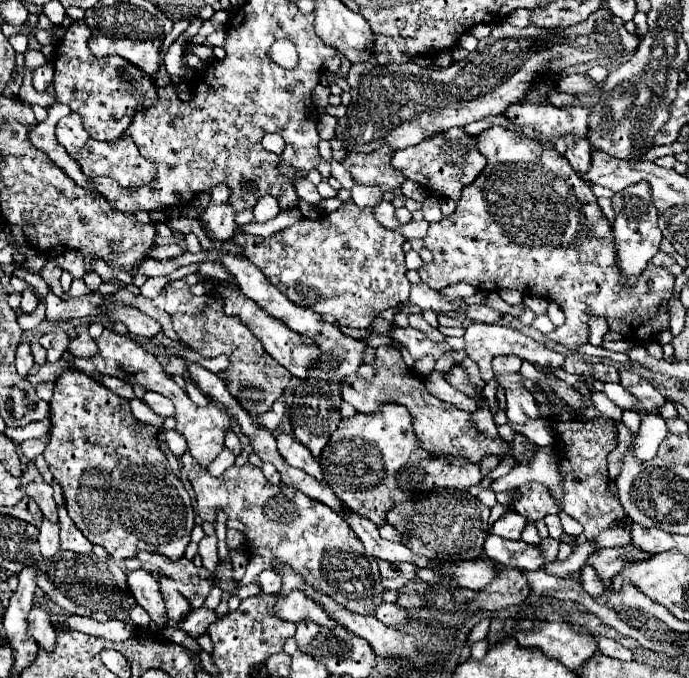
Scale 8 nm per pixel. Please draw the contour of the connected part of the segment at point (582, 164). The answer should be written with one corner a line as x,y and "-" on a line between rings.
564,139
566,151
564,157
570,161
572,169
580,175
584,175
590,167
590,143
586,139

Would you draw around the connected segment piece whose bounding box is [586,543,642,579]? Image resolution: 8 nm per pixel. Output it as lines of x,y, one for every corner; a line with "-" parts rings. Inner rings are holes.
632,543
624,547
614,547
614,549
600,549
598,553
592,553
586,559
586,563
590,563
602,579
614,579
626,567
626,555
640,553
640,551
642,549
632,547

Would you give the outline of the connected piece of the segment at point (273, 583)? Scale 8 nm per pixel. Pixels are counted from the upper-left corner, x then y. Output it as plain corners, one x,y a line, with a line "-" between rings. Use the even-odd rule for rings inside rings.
262,571
260,573
260,589
262,589
262,593
278,593
280,591
280,587
282,587
282,583
280,583
280,577
274,573
274,571

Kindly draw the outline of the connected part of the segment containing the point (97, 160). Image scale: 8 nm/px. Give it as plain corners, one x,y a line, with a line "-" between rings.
70,113
68,117
62,117
58,123
60,123
60,145
64,145
68,155
80,163
86,177
106,175
116,179
122,187
130,187
130,185
146,183
156,175
156,167
140,155
132,139
126,139
126,137
120,137
118,141
92,139
82,127
82,117
78,113

